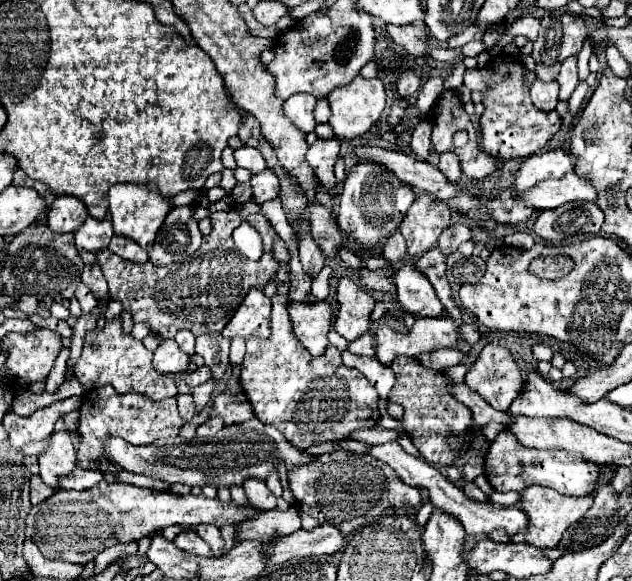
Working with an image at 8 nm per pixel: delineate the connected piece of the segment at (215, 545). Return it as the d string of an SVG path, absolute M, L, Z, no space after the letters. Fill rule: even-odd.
M199 525L195 531L197 531L197 533L203 537L203 541L211 547L213 557L225 557L225 555L229 553L229 551L225 549L225 541L223 541L223 537L221 537L221 533L219 533L217 527L213 527L213 525Z

